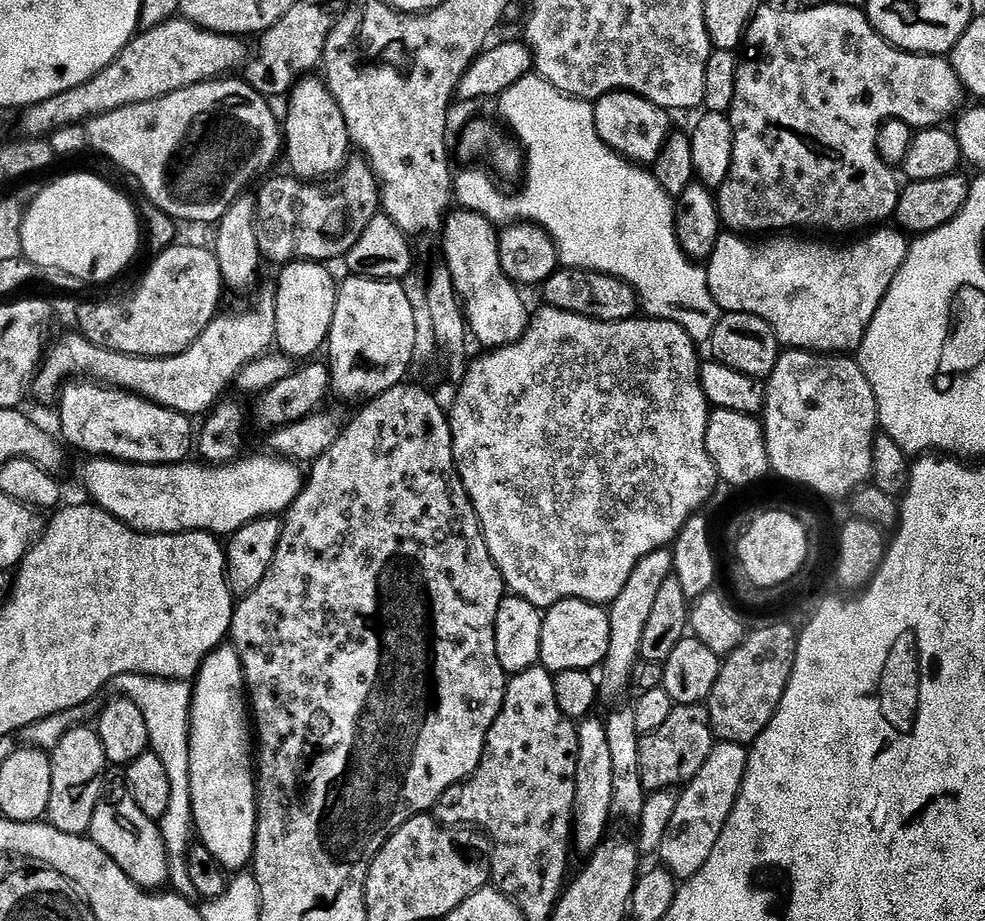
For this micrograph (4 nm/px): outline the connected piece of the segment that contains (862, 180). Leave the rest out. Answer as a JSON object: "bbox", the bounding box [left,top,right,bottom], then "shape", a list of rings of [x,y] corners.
{"bbox":[716,2,966,234],"shape":[[[835,2],[835,4],[820,4],[817,8],[804,8],[801,12],[779,12],[776,8],[763,8],[764,7],[761,7],[759,11],[753,15],[752,23],[749,24],[747,33],[744,37],[742,55],[739,57],[740,65],[738,66],[738,78],[736,79],[736,85],[734,86],[732,111],[727,113],[728,121],[731,122],[732,129],[734,130],[734,158],[732,159],[732,165],[730,166],[730,174],[726,178],[724,185],[718,189],[718,195],[716,196],[716,204],[720,208],[721,225],[732,234],[752,234],[748,232],[764,232],[760,234],[784,234],[789,230],[796,230],[792,228],[817,228],[820,232],[857,231],[856,233],[859,233],[861,230],[868,230],[873,226],[880,226],[885,222],[891,221],[893,217],[895,217],[896,207],[900,201],[902,184],[901,181],[896,181],[896,176],[892,173],[895,171],[880,159],[880,155],[876,149],[876,139],[880,133],[880,125],[888,120],[901,120],[902,122],[909,124],[914,130],[923,130],[925,128],[947,125],[949,123],[947,120],[950,119],[949,121],[951,121],[953,117],[965,107],[964,99],[966,99],[966,93],[964,91],[963,82],[958,78],[958,74],[954,74],[951,63],[949,63],[945,57],[921,56],[919,52],[904,52],[901,48],[896,48],[894,45],[889,44],[888,41],[882,39],[880,35],[876,33],[876,27],[868,21],[867,11],[861,10],[859,7],[852,7],[850,5],[844,5],[841,2]]]}

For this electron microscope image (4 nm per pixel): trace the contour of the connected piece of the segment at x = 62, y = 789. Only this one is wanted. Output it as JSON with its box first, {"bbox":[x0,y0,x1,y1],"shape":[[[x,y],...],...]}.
{"bbox":[47,726,110,836],"shape":[[[81,726],[71,728],[60,739],[58,746],[52,749],[50,757],[52,777],[47,823],[66,834],[83,836],[91,829],[94,810],[100,805],[100,797],[106,791],[104,775],[110,771],[106,750],[102,750],[102,742],[95,727]]]}

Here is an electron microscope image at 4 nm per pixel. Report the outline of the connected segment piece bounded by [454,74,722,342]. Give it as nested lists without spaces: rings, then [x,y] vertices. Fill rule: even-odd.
[[[529,74],[524,76],[520,81],[514,82],[512,86],[506,89],[498,97],[500,103],[500,116],[506,123],[512,127],[514,135],[520,139],[519,147],[522,149],[523,155],[526,157],[526,175],[524,180],[524,192],[520,192],[516,197],[503,196],[500,192],[492,192],[492,180],[484,172],[464,172],[455,177],[454,180],[454,200],[457,205],[465,212],[477,212],[485,216],[491,224],[497,226],[507,226],[517,222],[527,222],[536,224],[540,228],[544,228],[548,232],[548,237],[556,243],[556,254],[559,263],[566,268],[586,268],[590,272],[605,272],[611,276],[617,276],[619,280],[625,280],[634,291],[636,291],[639,303],[642,305],[649,317],[654,320],[669,320],[678,326],[682,326],[682,330],[686,330],[686,334],[690,334],[690,338],[697,342],[711,341],[714,334],[714,326],[720,320],[722,315],[720,307],[714,302],[714,298],[708,289],[708,270],[707,267],[701,266],[697,261],[689,260],[686,253],[680,248],[680,243],[676,237],[676,209],[674,207],[673,197],[669,196],[666,189],[656,181],[655,175],[651,171],[645,170],[643,167],[637,166],[630,160],[625,160],[619,156],[613,148],[608,148],[603,142],[596,129],[594,122],[594,107],[589,101],[578,100],[575,96],[565,96],[563,92],[550,82],[546,82],[539,74]]]

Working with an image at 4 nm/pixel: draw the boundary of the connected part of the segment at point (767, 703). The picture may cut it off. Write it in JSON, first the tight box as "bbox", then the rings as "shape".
{"bbox":[706,624,794,746],"shape":[[[764,624],[757,632],[749,631],[744,640],[733,652],[723,657],[718,674],[718,682],[714,682],[714,690],[706,701],[706,707],[712,719],[712,731],[721,741],[729,744],[751,746],[764,733],[774,714],[780,709],[784,697],[784,681],[787,679],[789,664],[792,660],[794,645],[792,633],[788,628]]]}

